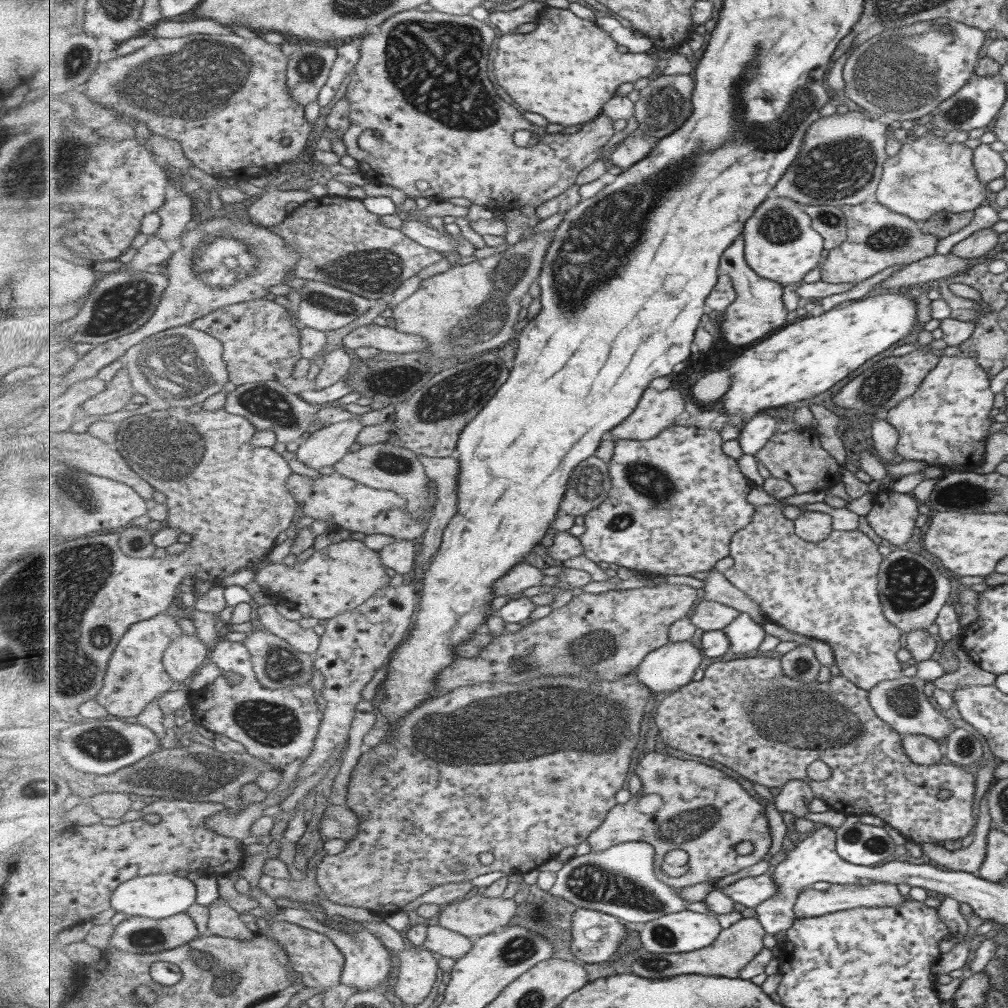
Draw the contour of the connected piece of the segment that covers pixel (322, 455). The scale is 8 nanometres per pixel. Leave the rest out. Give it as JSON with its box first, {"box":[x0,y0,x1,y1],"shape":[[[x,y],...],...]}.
{"box":[297,419,365,470],"shape":[[[349,419],[334,423],[333,425],[325,425],[318,431],[308,435],[301,443],[297,451],[298,460],[307,464],[308,466],[319,470],[326,468],[326,466],[335,466],[348,453],[351,448],[358,442],[361,432],[365,429],[364,424],[360,419]]]}

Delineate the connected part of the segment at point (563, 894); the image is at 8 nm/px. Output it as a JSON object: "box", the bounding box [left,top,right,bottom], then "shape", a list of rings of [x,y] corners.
{"box":[550,841,690,926],"shape":[[[630,841],[604,852],[592,851],[574,857],[558,872],[558,879],[550,891],[580,908],[602,911],[641,926],[664,915],[688,910],[690,903],[680,898],[678,889],[663,880],[656,847],[646,841]]]}

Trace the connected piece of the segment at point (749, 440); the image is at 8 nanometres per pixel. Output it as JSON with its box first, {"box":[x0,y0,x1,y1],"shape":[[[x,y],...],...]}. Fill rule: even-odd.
{"box":[739,413,783,456],"shape":[[[766,413],[755,416],[748,422],[746,430],[739,437],[746,454],[756,456],[776,434],[780,422],[783,419]]]}

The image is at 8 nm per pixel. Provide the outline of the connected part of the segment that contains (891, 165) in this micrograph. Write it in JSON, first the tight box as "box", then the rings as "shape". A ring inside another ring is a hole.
{"box":[876,132,986,224],"shape":[[[926,132],[921,138],[906,136],[903,139],[902,148],[897,155],[887,157],[883,164],[882,182],[877,188],[876,201],[878,204],[896,212],[904,217],[912,218],[917,224],[923,220],[934,218],[938,212],[960,212],[975,211],[986,200],[986,184],[978,180],[978,174],[973,165],[973,150],[964,144],[946,144],[944,138]]]}

